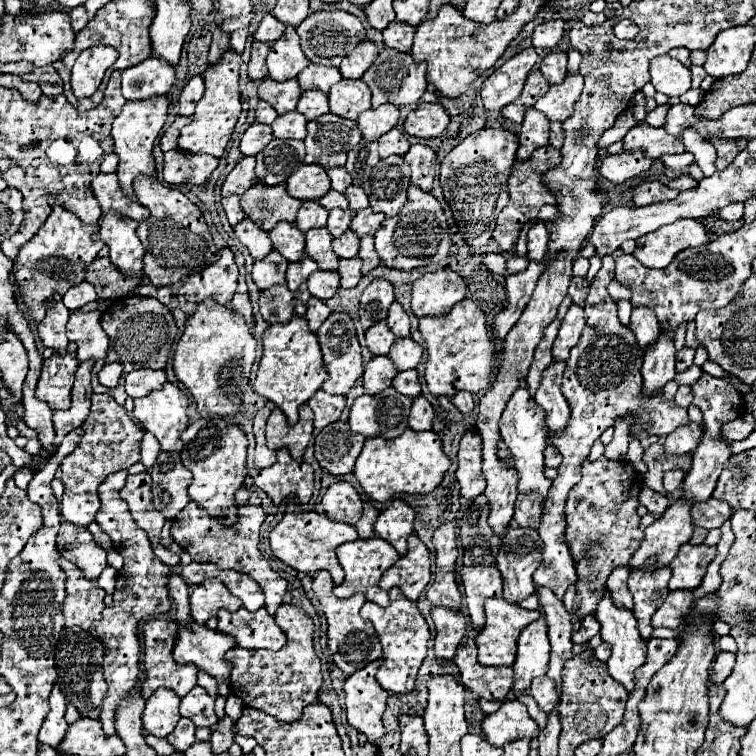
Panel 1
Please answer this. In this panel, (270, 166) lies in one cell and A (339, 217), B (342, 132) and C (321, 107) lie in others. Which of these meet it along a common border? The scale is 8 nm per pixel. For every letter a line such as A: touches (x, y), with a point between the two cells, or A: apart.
A: apart
B: touches (305, 151)
C: apart

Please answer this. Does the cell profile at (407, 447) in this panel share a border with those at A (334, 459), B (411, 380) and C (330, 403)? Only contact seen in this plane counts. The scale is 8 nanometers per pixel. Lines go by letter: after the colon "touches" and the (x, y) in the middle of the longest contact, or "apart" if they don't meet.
A: touches (358, 455)
B: apart
C: apart

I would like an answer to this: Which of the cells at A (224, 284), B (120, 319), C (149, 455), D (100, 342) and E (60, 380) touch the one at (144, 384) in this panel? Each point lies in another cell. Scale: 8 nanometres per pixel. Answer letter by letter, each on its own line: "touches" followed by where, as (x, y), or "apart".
A: apart
B: touches (136, 369)
C: apart
D: apart
E: apart

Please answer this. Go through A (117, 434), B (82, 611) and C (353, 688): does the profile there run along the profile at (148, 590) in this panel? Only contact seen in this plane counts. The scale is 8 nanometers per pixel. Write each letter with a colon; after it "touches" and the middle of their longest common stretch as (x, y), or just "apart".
A: touches (100, 485)
B: touches (98, 619)
C: apart

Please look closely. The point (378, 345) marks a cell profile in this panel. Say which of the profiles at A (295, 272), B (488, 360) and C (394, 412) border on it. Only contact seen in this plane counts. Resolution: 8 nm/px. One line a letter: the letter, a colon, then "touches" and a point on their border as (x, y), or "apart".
A: apart
B: apart
C: apart

